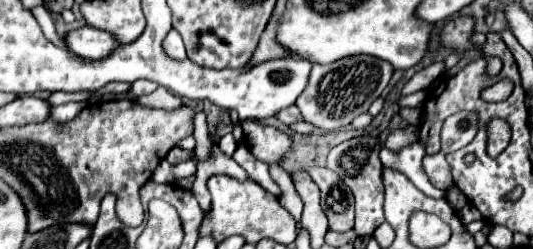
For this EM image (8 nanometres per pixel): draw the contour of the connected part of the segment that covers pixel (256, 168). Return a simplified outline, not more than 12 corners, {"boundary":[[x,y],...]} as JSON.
{"boundary":[[239,146],[233,158],[267,192],[281,196],[269,176],[269,164]]}

